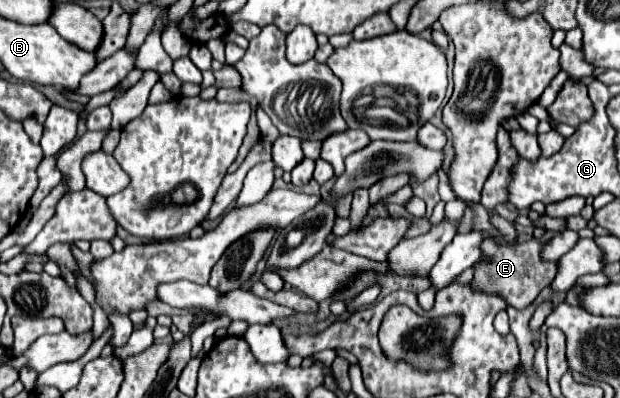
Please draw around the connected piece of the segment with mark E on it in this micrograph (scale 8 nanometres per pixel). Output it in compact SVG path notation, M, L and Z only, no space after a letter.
M485 238L485 242L481 242L481 262L475 266L473 286L477 290L501 294L517 310L527 308L557 274L557 262L545 262L541 258L545 242L547 240L529 240L519 242L517 246L505 246L499 244L495 238Z

